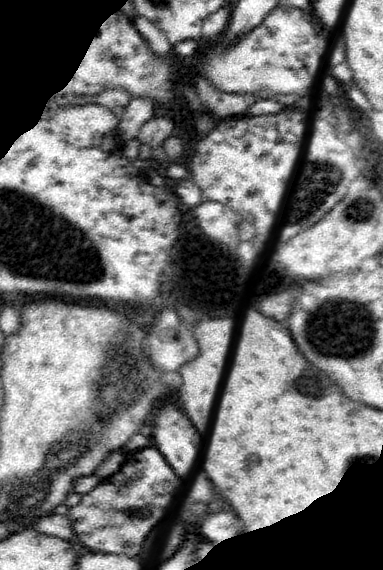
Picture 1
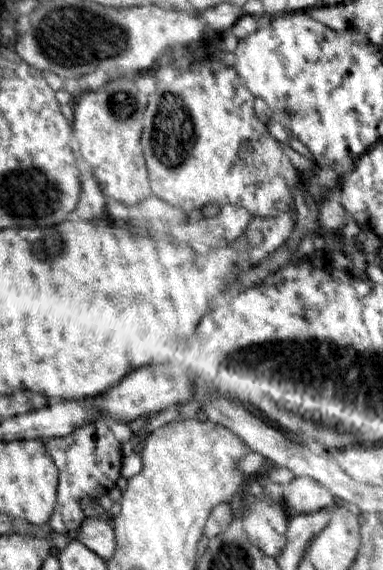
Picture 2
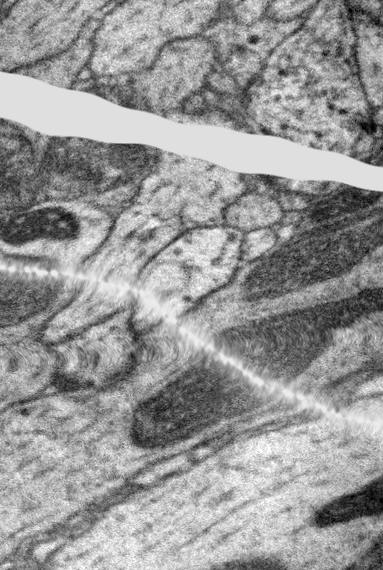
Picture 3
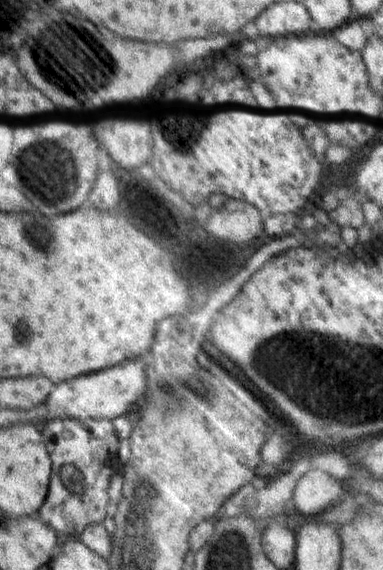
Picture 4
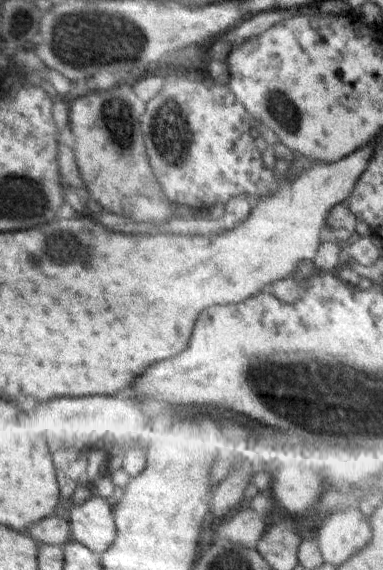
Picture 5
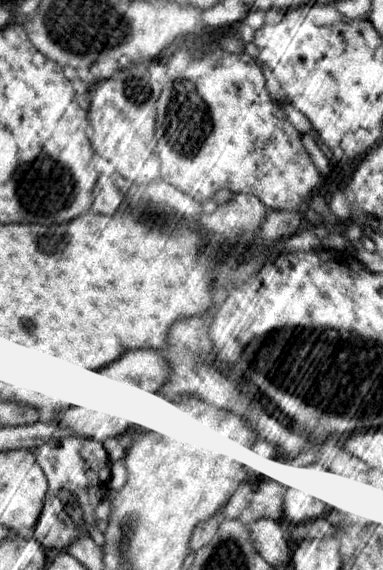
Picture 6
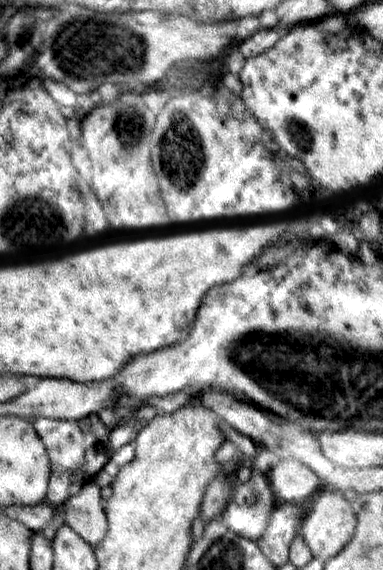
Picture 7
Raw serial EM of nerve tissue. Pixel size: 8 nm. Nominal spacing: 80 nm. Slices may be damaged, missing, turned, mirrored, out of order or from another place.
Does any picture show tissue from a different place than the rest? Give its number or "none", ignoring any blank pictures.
3

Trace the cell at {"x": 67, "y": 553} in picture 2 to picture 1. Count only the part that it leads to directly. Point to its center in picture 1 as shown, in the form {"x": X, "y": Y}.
{"x": 28, "y": 565}

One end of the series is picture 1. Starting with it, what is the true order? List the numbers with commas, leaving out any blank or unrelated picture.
1, 4, 6, 2, 7, 5

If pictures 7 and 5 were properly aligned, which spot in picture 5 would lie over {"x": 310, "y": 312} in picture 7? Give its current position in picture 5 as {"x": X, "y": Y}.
{"x": 306, "y": 329}

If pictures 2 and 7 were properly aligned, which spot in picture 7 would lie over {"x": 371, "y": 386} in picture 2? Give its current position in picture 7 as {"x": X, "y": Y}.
{"x": 376, "y": 377}

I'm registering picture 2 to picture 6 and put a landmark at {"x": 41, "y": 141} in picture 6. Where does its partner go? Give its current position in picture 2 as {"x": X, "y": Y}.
{"x": 29, "y": 148}

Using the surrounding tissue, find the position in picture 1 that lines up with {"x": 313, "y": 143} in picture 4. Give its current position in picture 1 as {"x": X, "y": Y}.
{"x": 227, "y": 118}

